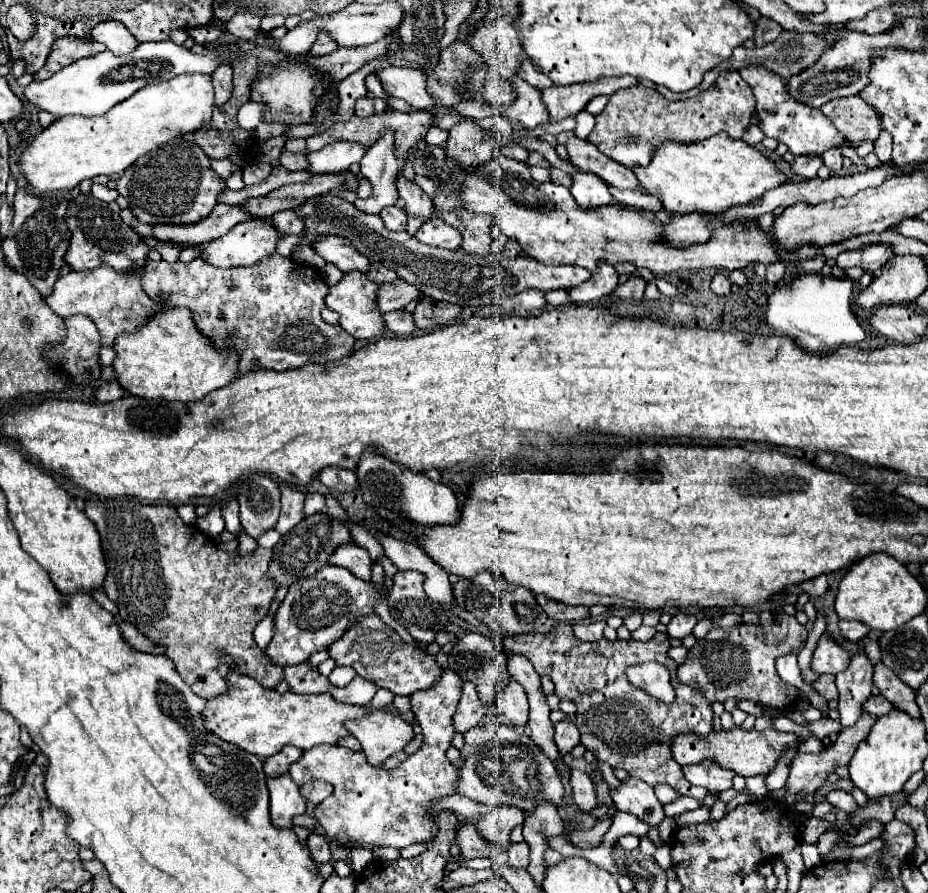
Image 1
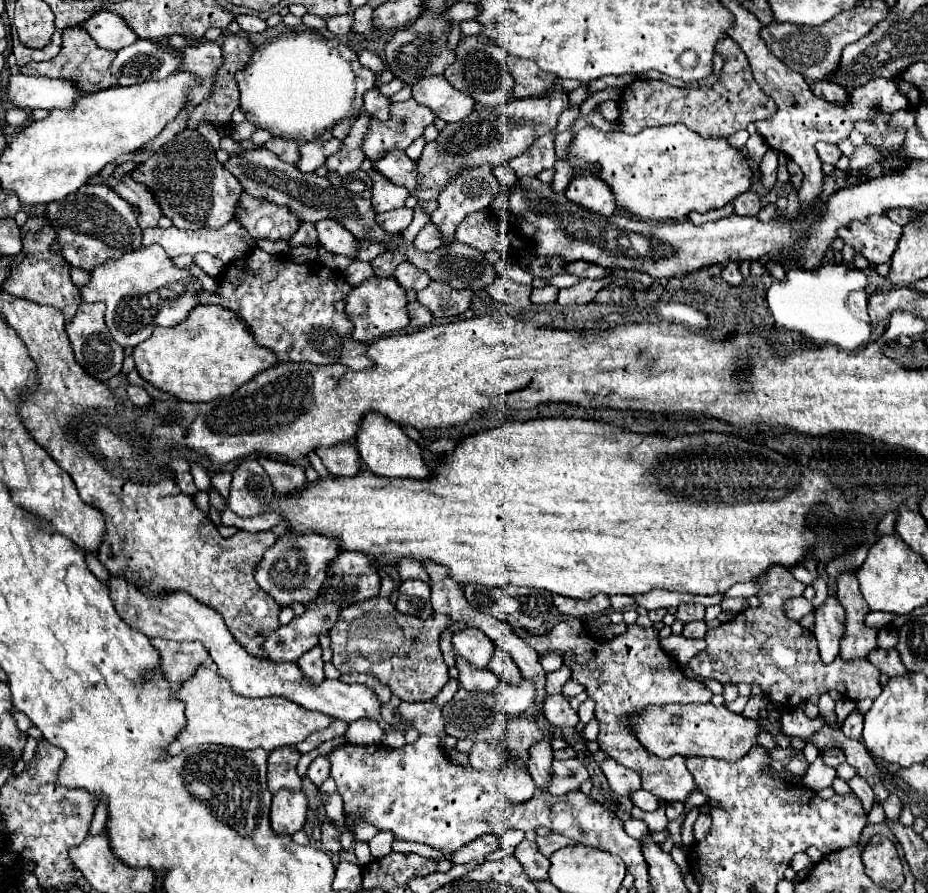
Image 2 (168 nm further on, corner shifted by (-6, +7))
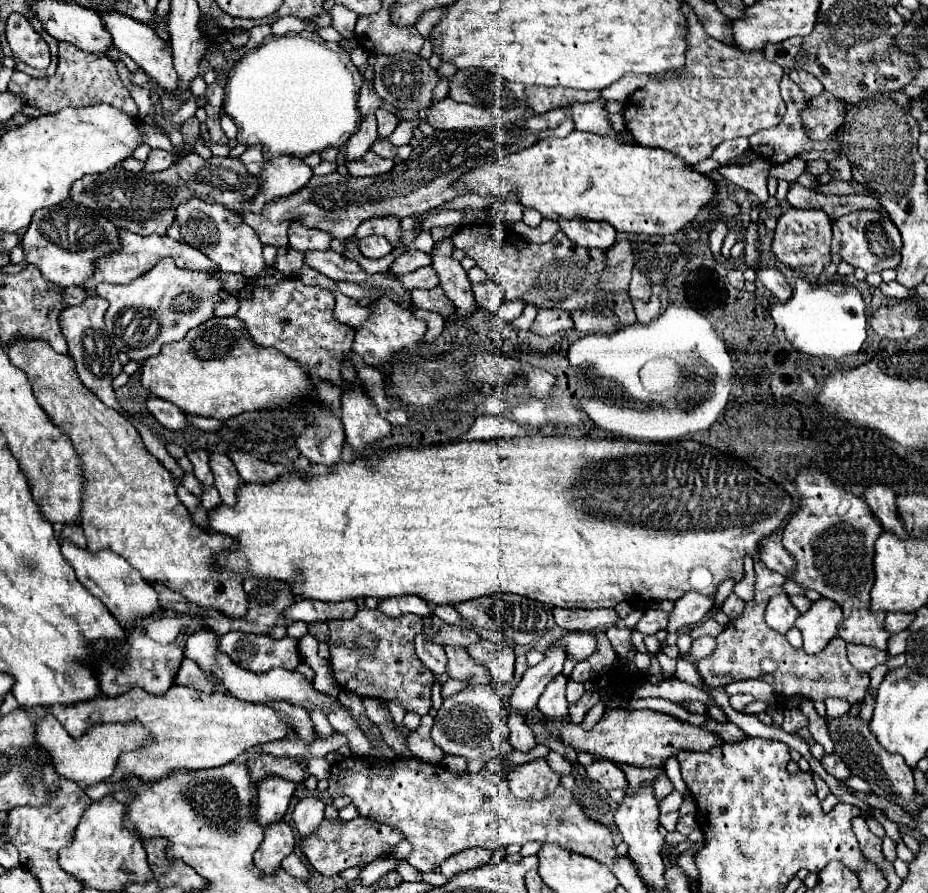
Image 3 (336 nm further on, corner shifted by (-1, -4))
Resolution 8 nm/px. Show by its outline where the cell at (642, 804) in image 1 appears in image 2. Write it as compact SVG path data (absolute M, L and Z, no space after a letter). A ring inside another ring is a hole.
M609 759L605 763L601 763L601 769L611 785L611 789L617 793L617 795L623 795L623 797L631 797L635 791L641 789L641 777L639 773L619 765L617 761Z

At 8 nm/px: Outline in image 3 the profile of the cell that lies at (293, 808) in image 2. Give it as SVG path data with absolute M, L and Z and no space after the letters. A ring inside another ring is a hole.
M286 822L270 824L264 832L264 842L254 852L254 864L258 870L262 870L262 874L272 876L280 868L280 862L288 854L292 854L292 850L294 850L294 836L290 826Z

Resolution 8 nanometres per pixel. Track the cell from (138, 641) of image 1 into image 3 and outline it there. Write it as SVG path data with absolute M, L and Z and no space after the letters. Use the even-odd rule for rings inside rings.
M188 658L180 666L180 672L176 676L176 684L190 686L190 688L196 688L206 694L214 694L214 692L226 694L226 688L222 688L222 684L218 684L218 680L214 680L214 678L210 680L208 674L202 672L202 668L194 660L188 660Z

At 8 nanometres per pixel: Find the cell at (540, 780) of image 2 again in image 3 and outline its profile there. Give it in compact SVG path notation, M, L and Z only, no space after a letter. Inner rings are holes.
M508 712L508 728L510 728L510 744L516 750L528 752L530 748L536 746L534 734L526 724L526 718L522 712Z

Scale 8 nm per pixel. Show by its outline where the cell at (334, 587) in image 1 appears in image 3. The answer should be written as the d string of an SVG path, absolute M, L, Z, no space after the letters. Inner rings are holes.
M228 632L218 640L218 650L230 656L230 660L234 660L234 664L240 668L256 674L268 672L272 668L294 670L302 662L298 640L288 636L274 640L264 634Z

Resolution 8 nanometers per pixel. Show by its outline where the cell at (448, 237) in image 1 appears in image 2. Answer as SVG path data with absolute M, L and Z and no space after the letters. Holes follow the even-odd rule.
M431 221L419 231L419 235L415 237L415 247L419 251L433 251L437 247L441 247L445 243L445 237L441 237L439 229L435 229L435 225L431 225Z

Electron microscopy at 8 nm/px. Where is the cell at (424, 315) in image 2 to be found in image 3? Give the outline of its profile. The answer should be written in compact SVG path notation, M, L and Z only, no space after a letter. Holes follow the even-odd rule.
M414 310L414 316L428 324L428 332L426 332L424 340L428 344L432 344L442 334L442 330L444 330L444 318L438 316L436 312L428 312L428 310Z

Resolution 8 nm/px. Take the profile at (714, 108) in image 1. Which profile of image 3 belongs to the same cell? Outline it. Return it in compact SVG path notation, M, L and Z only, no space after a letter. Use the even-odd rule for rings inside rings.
M682 4L682 14L686 16L686 74L682 72L666 72L666 74L654 74L650 76L650 82L636 90L624 108L624 120L628 132L634 136L634 140L642 146L656 146L662 150L668 150L672 154L682 156L686 164L698 164L704 158L710 158L714 148L724 142L738 136L752 136L758 130L766 130L778 124L782 120L786 106L780 96L780 78L784 76L784 70L780 64L774 64L766 60L760 52L742 52L730 44L718 42L712 36L704 32L702 22L694 14L694 10L688 4Z

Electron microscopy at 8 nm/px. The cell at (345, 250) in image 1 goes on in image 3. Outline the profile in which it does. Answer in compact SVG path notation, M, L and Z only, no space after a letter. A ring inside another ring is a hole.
M298 220L290 224L288 230L288 242L294 250L306 252L306 250L328 250L330 248L332 236L328 232L316 230L316 228L306 228Z

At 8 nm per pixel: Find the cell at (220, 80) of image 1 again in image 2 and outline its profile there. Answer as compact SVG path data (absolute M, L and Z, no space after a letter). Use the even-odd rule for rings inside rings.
M201 43L197 47L179 49L185 53L185 61L179 71L191 71L195 75L203 77L203 83L195 87L189 95L189 105L199 105L203 99L211 97L211 89L215 83L215 71L219 71L219 65L223 65L223 53L217 43Z

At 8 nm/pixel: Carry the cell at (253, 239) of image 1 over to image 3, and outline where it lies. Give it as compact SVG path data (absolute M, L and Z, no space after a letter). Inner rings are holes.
M120 230L118 232L118 238L120 238L120 244L122 248L118 252L112 252L110 256L102 256L96 260L96 268L94 268L94 276L90 280L86 280L86 284L82 284L84 290L88 292L94 292L96 286L100 282L110 282L110 284L130 284L132 280L136 280L138 276L146 274L150 268L154 268L154 264L164 258L164 256L172 256L176 260L176 264L180 268L188 268L188 270L210 270L210 268L216 268L216 264L204 256L200 250L188 246L188 244L180 244L176 240L172 240L170 236L138 236L138 234L132 234L132 232L126 232L126 230Z

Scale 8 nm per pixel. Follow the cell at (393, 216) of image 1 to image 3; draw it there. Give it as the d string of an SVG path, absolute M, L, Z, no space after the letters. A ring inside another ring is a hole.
M368 236L368 238L362 238L358 244L360 244L362 256L366 258L382 258L392 252L392 246L384 236Z

